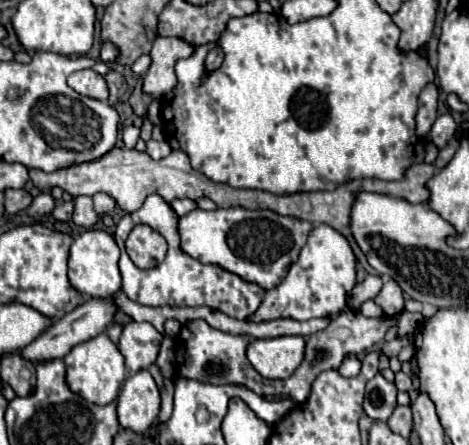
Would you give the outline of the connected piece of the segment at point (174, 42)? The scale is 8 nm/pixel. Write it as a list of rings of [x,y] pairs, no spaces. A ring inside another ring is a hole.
[[[158,36],[152,44],[152,66],[144,76],[144,92],[154,98],[162,98],[172,92],[176,86],[174,66],[182,58],[190,58],[194,54],[194,46],[182,38],[166,38]]]

